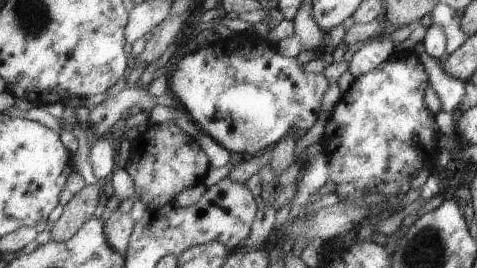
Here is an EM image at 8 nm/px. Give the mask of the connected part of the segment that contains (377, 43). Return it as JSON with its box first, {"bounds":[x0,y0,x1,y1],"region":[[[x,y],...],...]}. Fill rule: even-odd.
{"bounds":[347,36,396,79],"region":[[[389,36],[373,38],[356,51],[347,69],[350,70],[355,79],[358,79],[358,77],[374,71],[381,63],[390,59],[395,53],[394,46],[396,43]]]}

